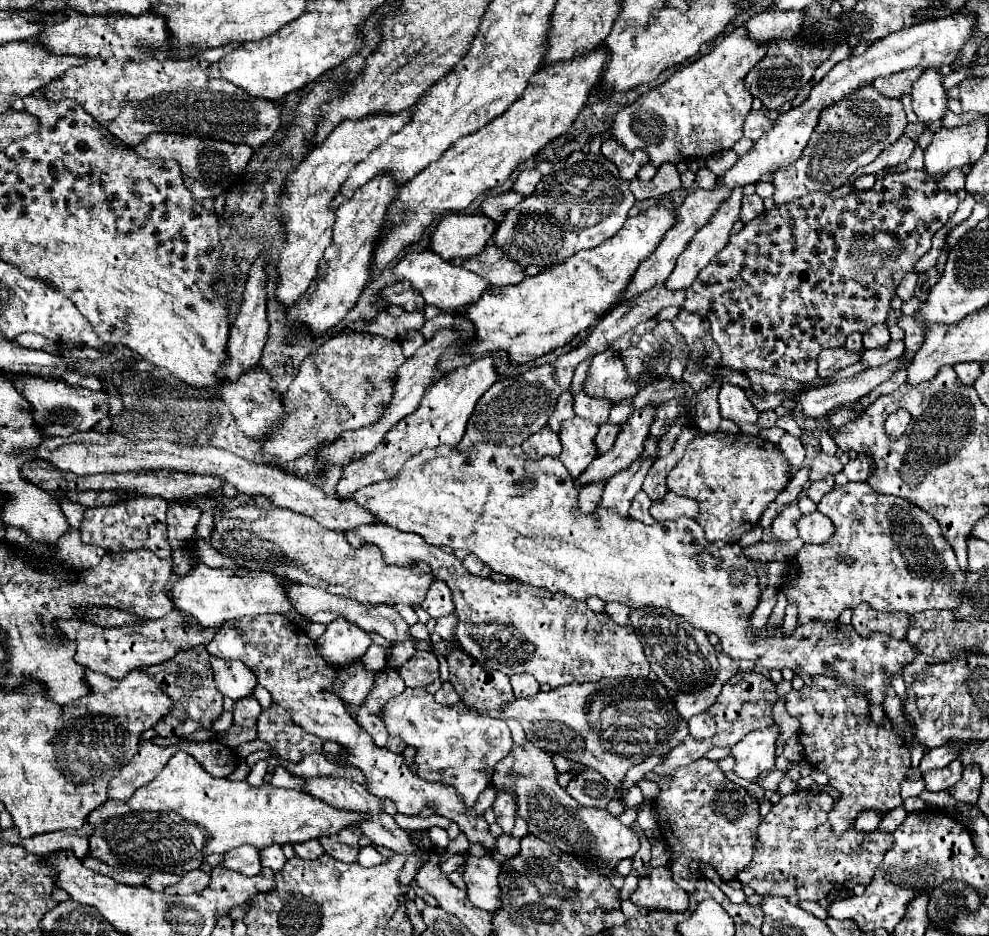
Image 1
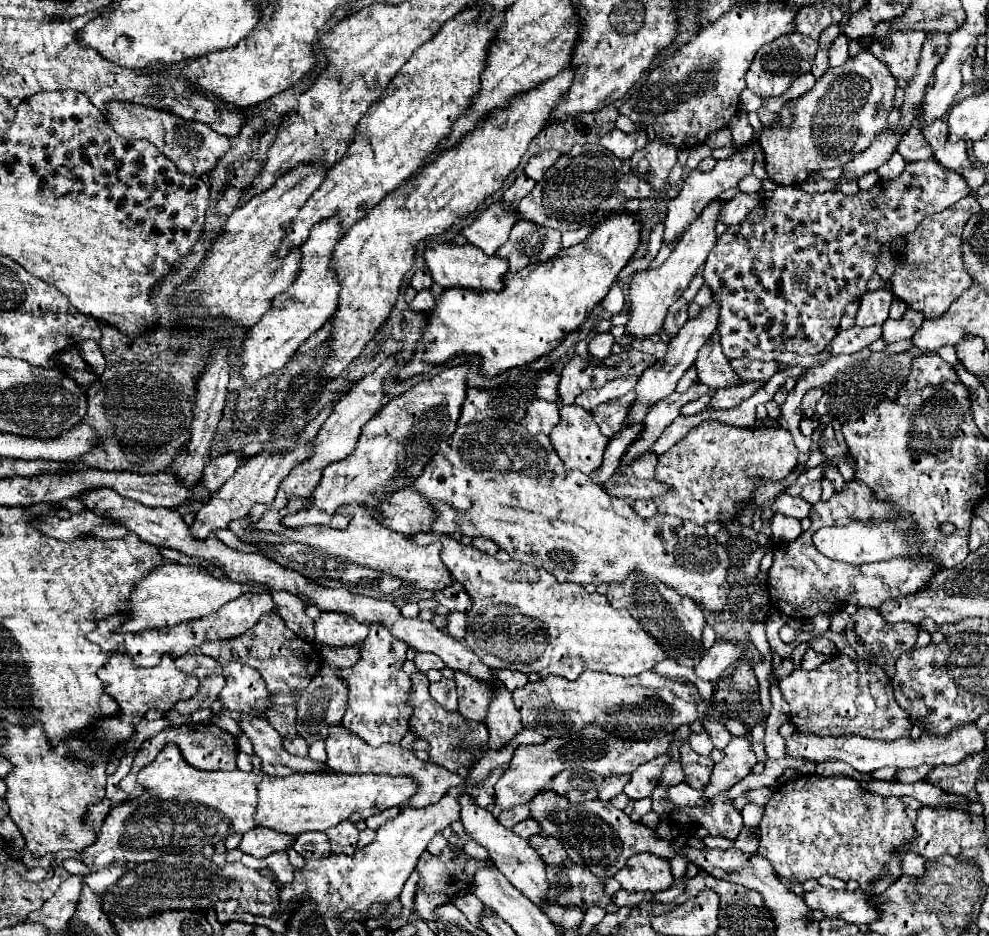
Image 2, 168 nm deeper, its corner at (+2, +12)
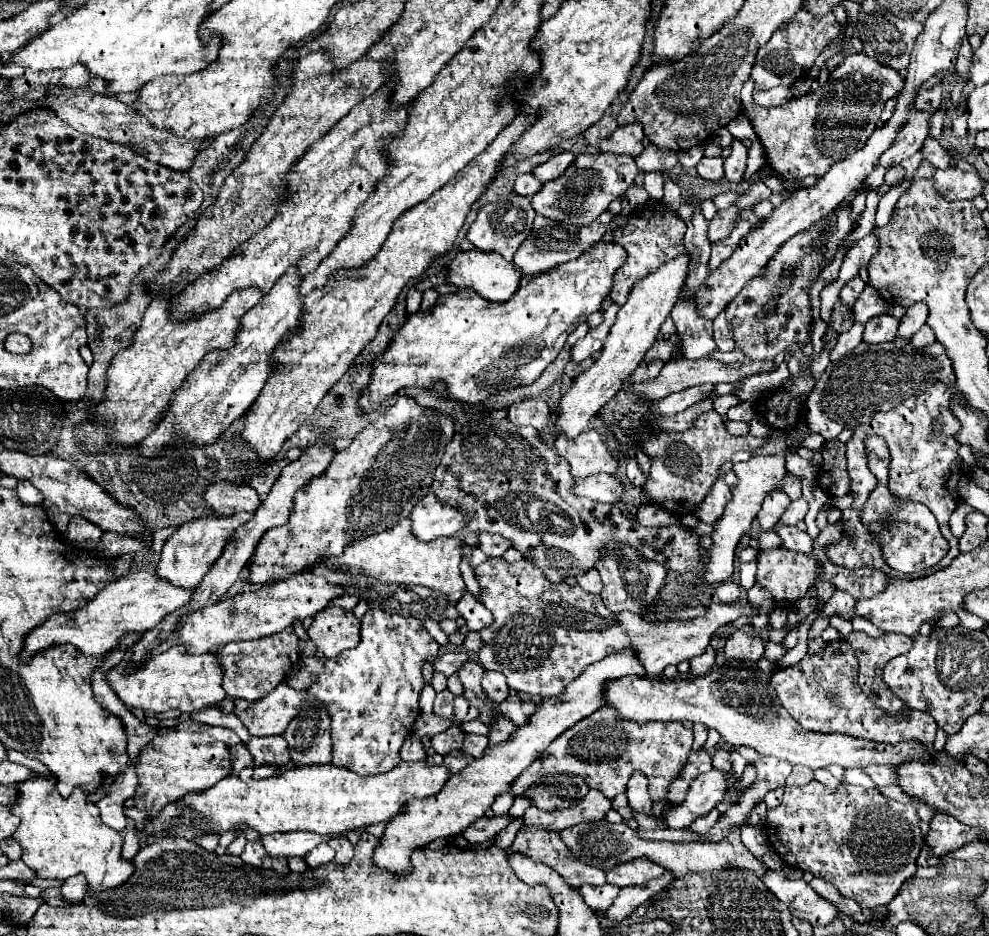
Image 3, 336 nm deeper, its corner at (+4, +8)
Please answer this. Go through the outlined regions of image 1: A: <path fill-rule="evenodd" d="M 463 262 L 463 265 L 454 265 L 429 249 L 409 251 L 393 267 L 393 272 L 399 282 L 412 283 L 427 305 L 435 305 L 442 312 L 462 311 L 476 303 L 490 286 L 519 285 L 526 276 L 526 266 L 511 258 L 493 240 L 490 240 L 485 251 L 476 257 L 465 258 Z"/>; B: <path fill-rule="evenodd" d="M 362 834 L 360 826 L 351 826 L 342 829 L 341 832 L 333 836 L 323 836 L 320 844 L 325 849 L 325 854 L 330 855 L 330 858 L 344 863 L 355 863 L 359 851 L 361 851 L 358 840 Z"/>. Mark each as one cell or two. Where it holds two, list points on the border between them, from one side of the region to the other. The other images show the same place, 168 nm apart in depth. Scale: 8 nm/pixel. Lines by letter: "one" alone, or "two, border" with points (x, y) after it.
A: two, border (462, 265), (475, 274), (484, 277), (491, 285)
B: one

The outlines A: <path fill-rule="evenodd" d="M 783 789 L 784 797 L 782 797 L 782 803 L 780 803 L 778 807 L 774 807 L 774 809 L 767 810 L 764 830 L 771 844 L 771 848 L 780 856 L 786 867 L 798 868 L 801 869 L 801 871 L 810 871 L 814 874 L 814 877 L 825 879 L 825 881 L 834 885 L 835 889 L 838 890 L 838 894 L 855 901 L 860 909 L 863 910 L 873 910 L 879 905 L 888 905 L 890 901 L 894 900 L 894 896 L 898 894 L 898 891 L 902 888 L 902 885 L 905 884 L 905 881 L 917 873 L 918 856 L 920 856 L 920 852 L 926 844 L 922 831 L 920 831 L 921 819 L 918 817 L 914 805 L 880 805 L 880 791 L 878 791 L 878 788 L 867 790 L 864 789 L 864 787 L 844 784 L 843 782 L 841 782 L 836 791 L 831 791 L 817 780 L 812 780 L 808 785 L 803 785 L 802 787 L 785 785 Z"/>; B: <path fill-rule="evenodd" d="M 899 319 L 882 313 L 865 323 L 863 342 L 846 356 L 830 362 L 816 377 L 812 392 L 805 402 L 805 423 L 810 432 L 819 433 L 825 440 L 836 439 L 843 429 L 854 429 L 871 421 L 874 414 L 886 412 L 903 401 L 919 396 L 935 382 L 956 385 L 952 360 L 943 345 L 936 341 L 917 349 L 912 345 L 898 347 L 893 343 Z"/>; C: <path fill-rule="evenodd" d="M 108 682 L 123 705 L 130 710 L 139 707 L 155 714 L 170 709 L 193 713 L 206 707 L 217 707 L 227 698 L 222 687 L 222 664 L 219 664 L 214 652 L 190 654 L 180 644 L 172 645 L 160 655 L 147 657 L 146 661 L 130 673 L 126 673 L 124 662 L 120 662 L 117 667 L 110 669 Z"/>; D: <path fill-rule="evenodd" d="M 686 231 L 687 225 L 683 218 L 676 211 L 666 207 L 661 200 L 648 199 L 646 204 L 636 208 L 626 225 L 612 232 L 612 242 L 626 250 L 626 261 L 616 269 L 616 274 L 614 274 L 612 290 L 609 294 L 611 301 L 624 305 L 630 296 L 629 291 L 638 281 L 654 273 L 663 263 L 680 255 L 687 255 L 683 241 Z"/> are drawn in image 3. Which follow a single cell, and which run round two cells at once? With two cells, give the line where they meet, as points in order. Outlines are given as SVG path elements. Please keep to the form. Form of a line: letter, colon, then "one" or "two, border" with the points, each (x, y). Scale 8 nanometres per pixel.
A: one
B: two, border (862, 342), (867, 344), (891, 342)
C: one
D: one

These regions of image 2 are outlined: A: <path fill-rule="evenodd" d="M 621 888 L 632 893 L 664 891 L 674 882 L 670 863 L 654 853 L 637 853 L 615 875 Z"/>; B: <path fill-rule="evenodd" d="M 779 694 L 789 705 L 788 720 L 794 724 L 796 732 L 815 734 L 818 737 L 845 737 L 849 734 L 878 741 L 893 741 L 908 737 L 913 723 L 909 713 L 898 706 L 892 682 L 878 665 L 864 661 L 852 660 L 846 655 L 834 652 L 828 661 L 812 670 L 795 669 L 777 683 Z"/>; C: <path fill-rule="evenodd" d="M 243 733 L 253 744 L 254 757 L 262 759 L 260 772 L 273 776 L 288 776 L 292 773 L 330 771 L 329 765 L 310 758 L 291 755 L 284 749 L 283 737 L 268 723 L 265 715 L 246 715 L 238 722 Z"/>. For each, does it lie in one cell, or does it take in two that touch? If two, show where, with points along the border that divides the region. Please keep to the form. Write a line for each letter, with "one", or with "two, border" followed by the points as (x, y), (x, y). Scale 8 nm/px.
A: one
B: one
C: one

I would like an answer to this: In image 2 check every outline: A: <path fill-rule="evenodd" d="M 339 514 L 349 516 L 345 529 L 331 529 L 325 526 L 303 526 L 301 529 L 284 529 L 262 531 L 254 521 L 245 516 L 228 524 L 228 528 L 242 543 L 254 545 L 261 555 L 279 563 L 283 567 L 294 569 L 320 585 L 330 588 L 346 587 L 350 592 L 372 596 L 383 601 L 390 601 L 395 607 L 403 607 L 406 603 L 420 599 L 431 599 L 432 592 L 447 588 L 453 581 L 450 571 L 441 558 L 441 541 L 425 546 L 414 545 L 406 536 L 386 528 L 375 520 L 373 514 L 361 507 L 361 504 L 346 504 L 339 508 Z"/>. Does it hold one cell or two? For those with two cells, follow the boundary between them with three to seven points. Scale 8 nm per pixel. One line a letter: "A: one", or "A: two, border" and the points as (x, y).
A: one

